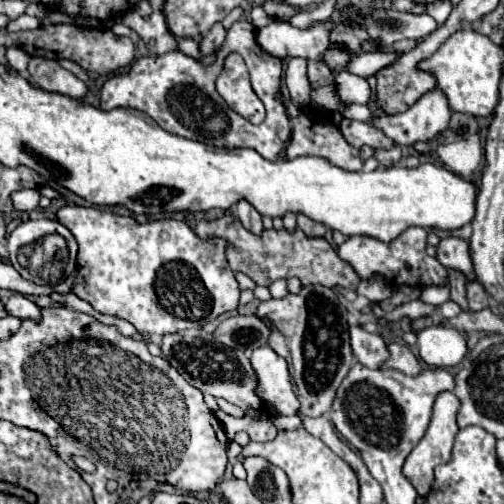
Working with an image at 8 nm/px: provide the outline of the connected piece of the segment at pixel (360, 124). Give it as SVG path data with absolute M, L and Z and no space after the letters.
M341 119L339 123L345 139L353 147L369 145L373 149L391 149L395 147L393 139L389 139L381 129L373 127L369 121L353 121L353 119Z

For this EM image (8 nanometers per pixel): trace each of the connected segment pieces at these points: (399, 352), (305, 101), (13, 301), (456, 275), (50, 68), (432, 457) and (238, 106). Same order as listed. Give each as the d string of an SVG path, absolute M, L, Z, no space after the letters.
M391 343L391 345L389 345L389 353L391 353L391 357L387 359L385 367L389 367L389 369L399 369L399 371L403 371L405 375L419 375L419 373L421 373L419 359L411 353L411 349L409 349L407 345Z
M293 57L287 65L285 83L291 95L291 103L297 107L309 105L309 79L307 79L307 61L301 57Z
M25 295L9 297L7 303L5 303L5 309L7 309L9 315L13 315L21 321L25 321L25 319L31 319L31 321L37 321L37 323L41 321L41 309L33 301L29 301Z
M449 269L449 289L451 289L451 301L455 301L463 311L467 311L467 297L465 297L465 275L459 271Z
M31 57L29 59L29 73L31 81L49 93L61 93L71 99L81 99L87 93L87 85L79 81L73 73L67 69L61 69L55 59L43 59L43 57Z
M441 393L435 399L435 407L433 407L433 417L429 423L427 433L423 435L423 439L419 441L419 445L409 453L403 465L403 474L411 481L417 493L421 497L427 497L427 493L431 491L433 485L433 469L441 463L447 463L451 459L451 449L453 449L453 441L455 435L459 431L457 423L455 423L455 415L459 411L459 399L453 393Z
M229 55L225 59L225 67L217 79L217 91L245 119L251 123L263 121L263 103L253 95L253 87L249 83L249 73L245 61L239 55Z

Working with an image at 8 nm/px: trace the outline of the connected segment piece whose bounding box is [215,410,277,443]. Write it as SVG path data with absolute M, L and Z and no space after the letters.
M221 410L215 412L217 419L223 423L223 429L227 433L229 439L233 439L233 435L237 431L245 431L251 441L271 441L277 437L277 427L271 423L271 419L267 417L243 417L243 419L233 419Z

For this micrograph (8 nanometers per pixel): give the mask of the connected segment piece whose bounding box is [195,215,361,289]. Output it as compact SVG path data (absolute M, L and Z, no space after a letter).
M223 215L217 221L201 221L195 227L195 235L201 239L209 239L209 237L227 239L231 243L227 247L227 261L231 271L245 273L255 281L255 285L267 287L275 279L297 277L303 285L323 285L329 289L333 287L357 289L361 281L347 263L341 263L335 249L323 237L309 239L301 229L297 229L295 233L287 233L285 229L281 231L271 229L271 231L263 231L263 235L257 237L257 235L249 235L249 231L245 231L245 227L241 227L241 223L237 223L235 217Z

